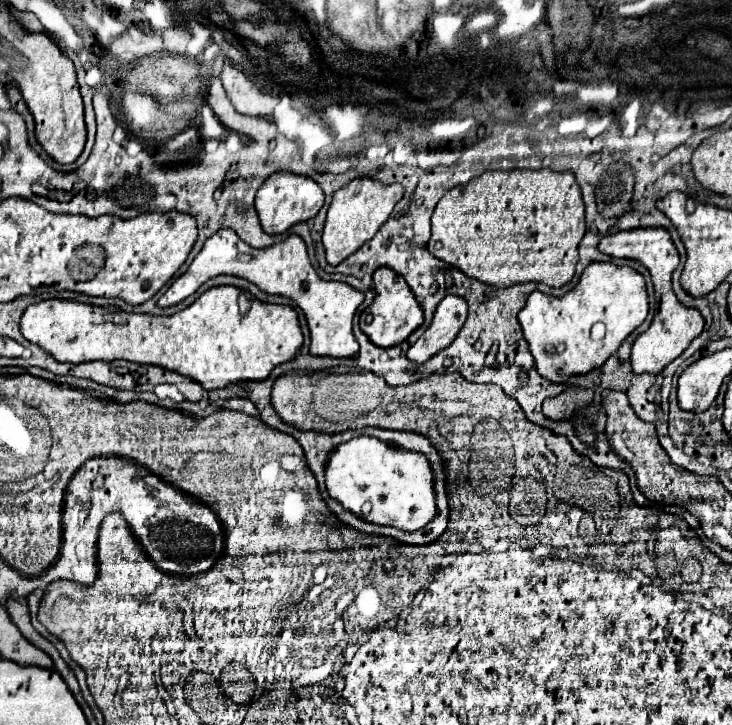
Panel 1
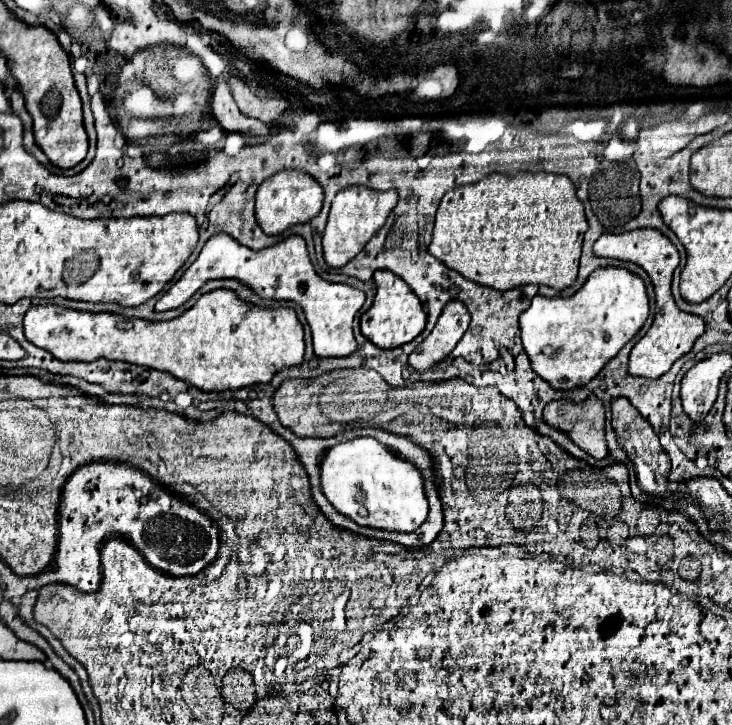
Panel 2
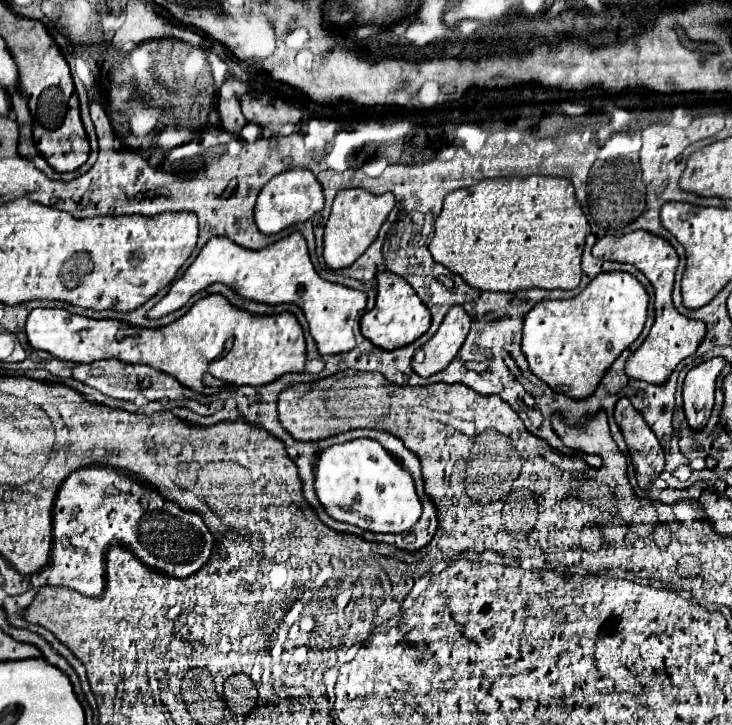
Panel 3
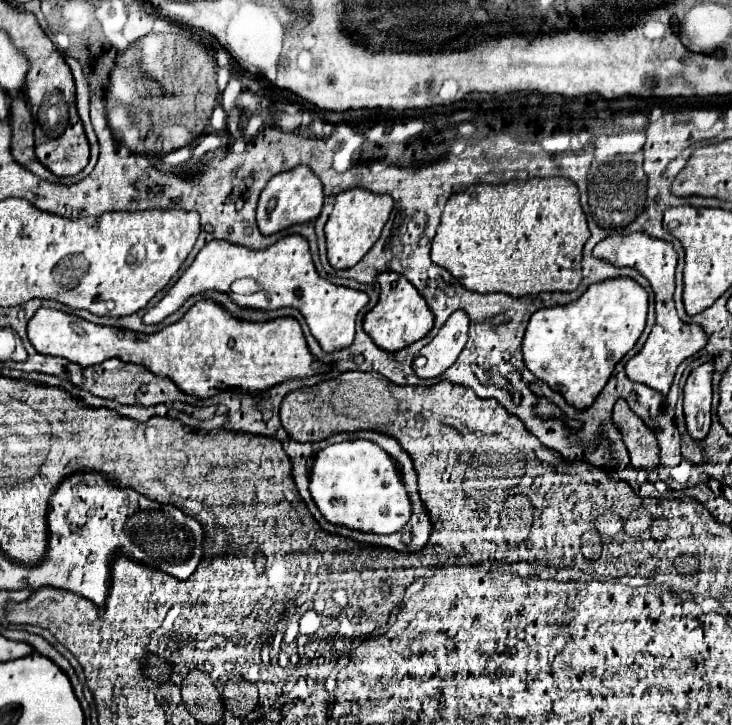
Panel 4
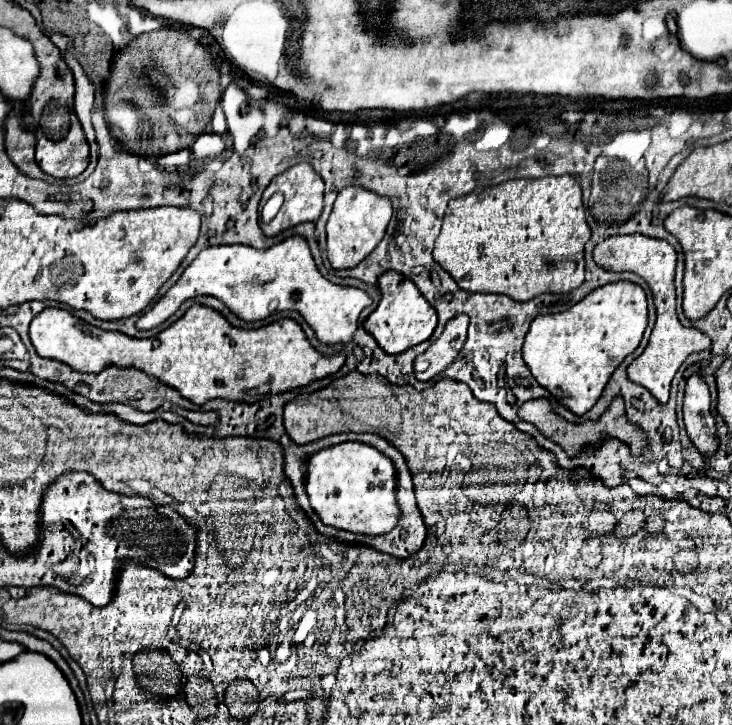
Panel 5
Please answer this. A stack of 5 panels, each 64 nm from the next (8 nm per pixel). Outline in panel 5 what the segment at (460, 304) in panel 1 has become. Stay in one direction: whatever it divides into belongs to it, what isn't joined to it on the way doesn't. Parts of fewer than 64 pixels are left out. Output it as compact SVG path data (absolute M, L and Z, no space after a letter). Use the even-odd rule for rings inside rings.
M458 314L452 320L448 320L442 336L420 356L422 360L428 360L430 366L424 372L416 372L416 378L426 382L434 376L442 374L460 354L464 342L466 342L466 330L468 330L468 316Z

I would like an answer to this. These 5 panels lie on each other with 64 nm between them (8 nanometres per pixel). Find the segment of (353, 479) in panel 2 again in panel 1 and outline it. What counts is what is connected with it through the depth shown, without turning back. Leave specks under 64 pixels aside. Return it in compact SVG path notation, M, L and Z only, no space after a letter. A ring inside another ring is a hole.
M366 434L340 444L332 452L326 468L326 488L352 514L374 524L412 532L424 528L436 516L434 472L428 458Z

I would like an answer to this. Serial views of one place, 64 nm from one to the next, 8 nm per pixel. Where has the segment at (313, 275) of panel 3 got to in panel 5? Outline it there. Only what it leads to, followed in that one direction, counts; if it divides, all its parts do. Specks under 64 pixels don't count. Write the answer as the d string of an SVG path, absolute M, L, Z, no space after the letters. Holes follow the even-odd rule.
M290 236L266 250L256 250L242 244L204 248L184 270L180 280L146 314L140 316L136 326L140 330L156 328L168 320L184 300L202 294L216 296L246 322L262 320L282 310L298 310L314 330L316 338L328 346L350 342L352 334L356 332L360 312L372 304L372 298L364 290L336 286L326 280L314 264L308 242L302 236Z

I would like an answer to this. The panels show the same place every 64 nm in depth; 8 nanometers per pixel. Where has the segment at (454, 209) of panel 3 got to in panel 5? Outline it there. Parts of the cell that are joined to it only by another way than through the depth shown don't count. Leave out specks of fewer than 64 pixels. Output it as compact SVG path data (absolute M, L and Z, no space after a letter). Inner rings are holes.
M546 176L476 188L448 202L434 260L466 292L506 294L526 302L538 294L566 294L584 282L584 244L590 238L576 178Z

